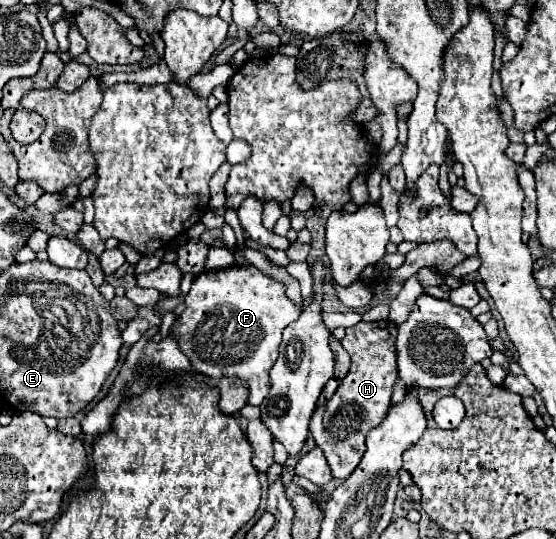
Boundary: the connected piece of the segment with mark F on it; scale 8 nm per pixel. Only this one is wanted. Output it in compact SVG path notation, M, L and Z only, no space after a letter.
M229 266L195 276L185 296L187 310L177 316L173 336L191 366L205 376L235 376L249 384L249 404L261 404L269 394L269 368L277 360L281 332L301 310L285 296L285 284L255 266Z

